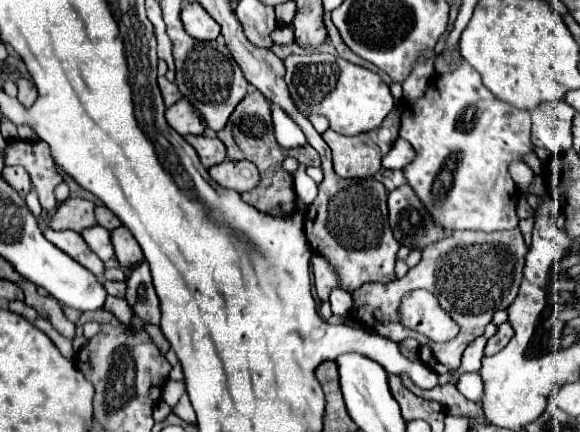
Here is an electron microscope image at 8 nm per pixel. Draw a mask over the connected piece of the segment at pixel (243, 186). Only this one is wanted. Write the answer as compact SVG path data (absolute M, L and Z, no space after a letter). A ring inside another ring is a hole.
M226 160L226 162L210 168L208 172L220 186L236 190L240 194L248 192L260 184L258 168L248 160L240 160L240 162Z

